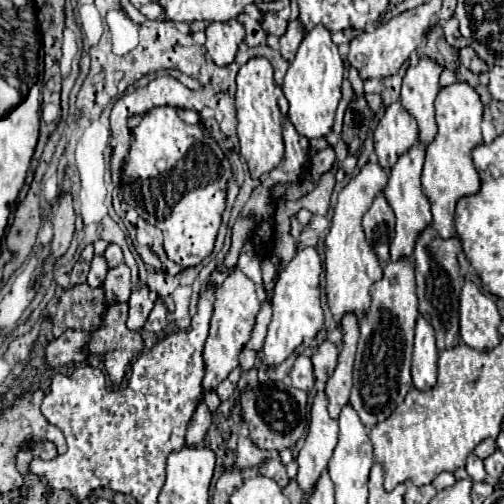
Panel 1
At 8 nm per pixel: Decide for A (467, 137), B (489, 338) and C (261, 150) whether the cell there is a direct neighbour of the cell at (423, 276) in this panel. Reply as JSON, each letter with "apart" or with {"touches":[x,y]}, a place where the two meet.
{"A":{"touches":[439,233]},"B":{"touches":[458,311]},"C":"apart"}

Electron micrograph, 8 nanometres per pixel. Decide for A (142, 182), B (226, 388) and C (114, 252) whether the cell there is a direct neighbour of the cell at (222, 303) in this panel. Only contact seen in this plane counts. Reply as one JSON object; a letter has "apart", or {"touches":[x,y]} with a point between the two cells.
{"A":"apart","B":{"touches":[226,376]},"C":"apart"}

